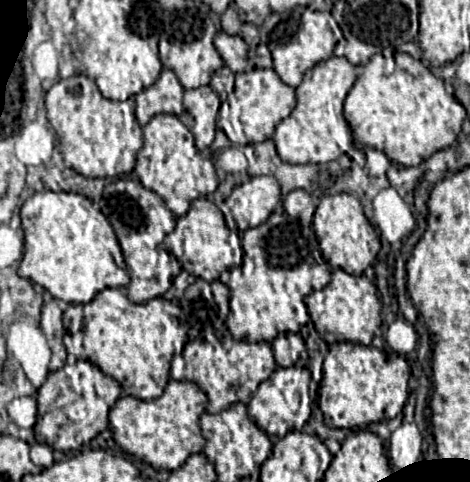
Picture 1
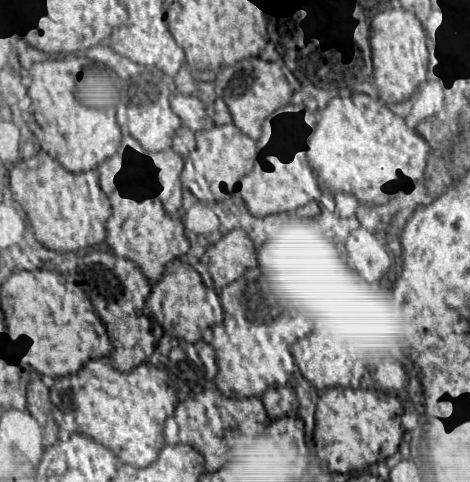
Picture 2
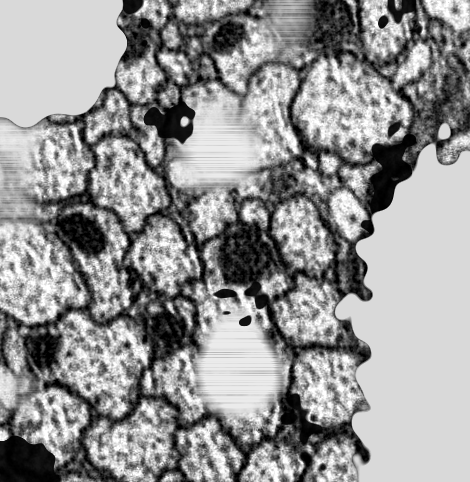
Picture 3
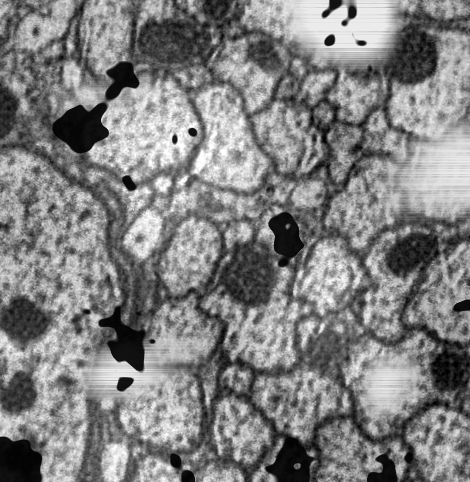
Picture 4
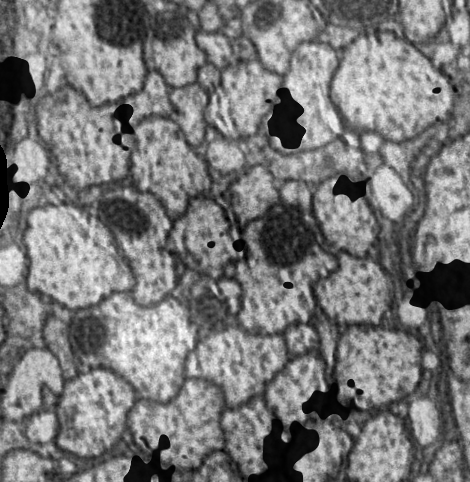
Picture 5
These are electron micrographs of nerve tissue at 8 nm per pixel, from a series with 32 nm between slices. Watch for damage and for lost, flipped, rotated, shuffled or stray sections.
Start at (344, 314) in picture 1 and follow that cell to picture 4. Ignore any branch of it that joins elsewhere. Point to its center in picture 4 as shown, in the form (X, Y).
(180, 335)

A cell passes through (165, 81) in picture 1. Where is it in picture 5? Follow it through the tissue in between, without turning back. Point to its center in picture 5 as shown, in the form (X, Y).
(153, 101)

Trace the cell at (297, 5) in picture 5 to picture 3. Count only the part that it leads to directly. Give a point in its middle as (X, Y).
(240, 45)

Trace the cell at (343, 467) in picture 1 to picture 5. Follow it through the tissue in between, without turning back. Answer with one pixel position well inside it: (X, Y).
(384, 453)

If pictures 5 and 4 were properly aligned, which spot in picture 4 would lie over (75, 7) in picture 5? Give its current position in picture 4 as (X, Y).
(455, 42)

